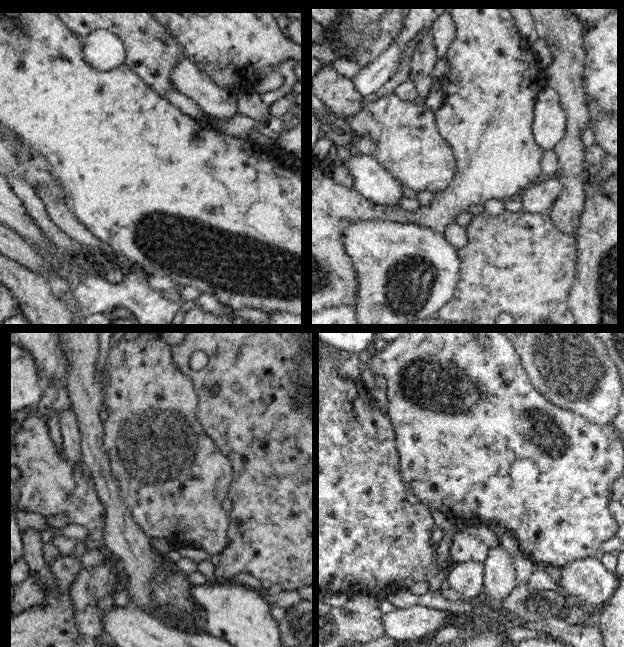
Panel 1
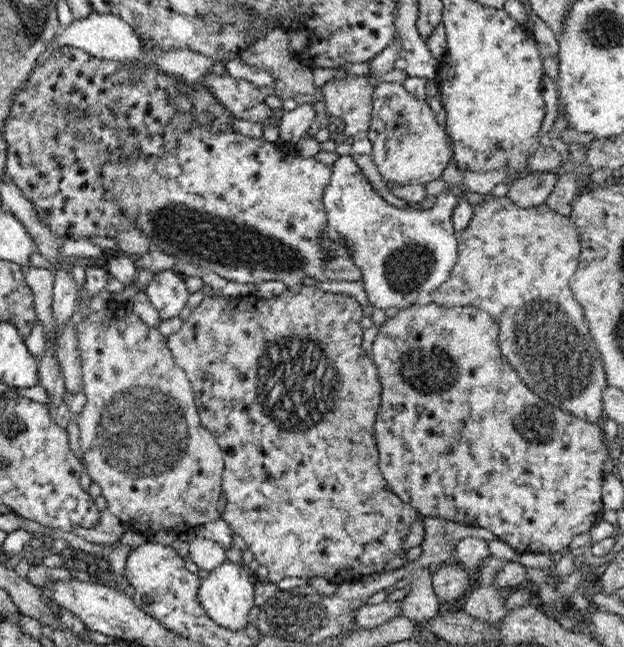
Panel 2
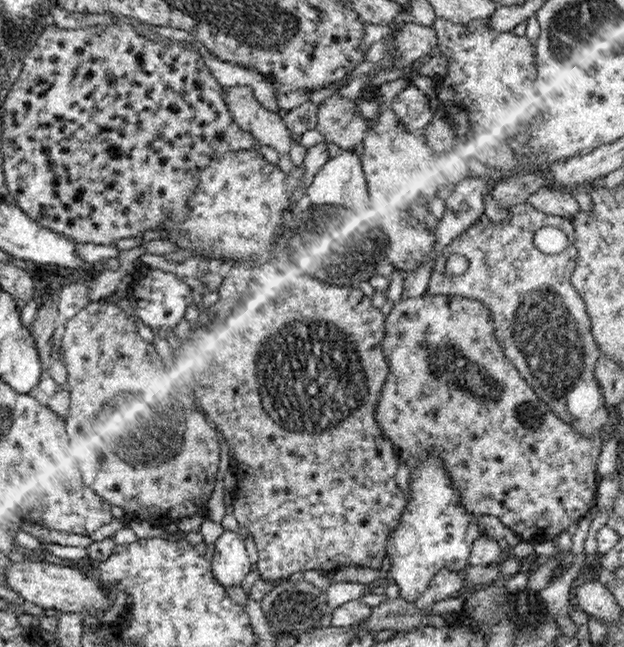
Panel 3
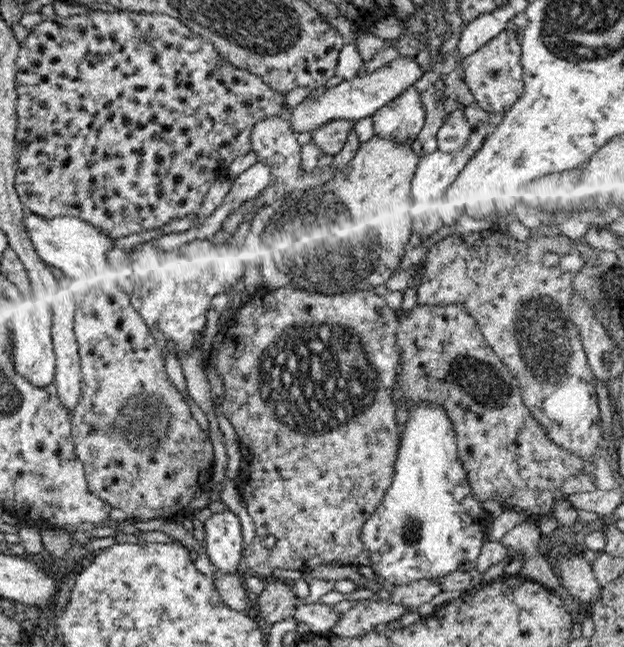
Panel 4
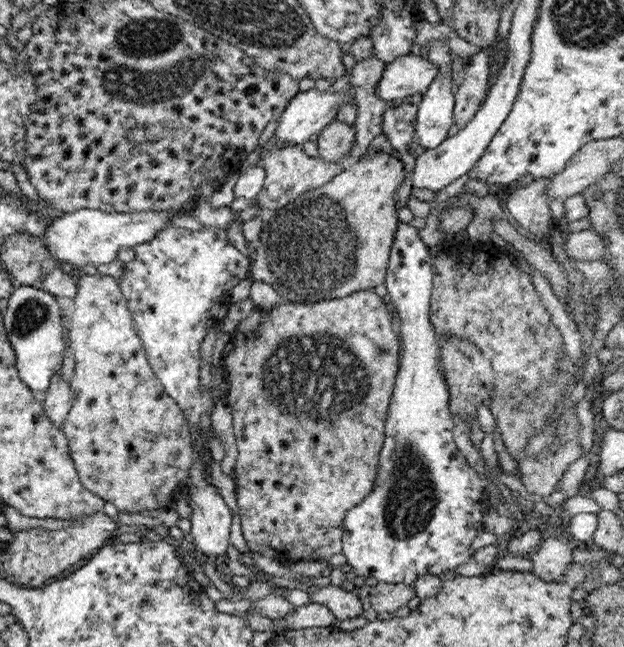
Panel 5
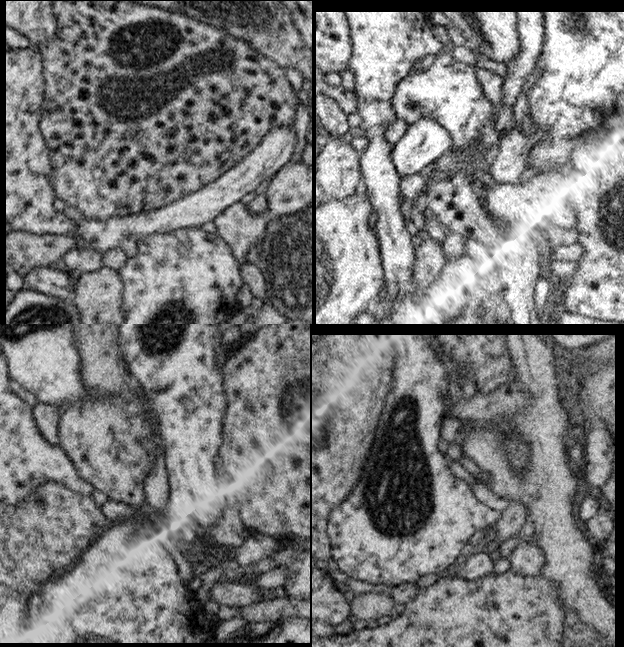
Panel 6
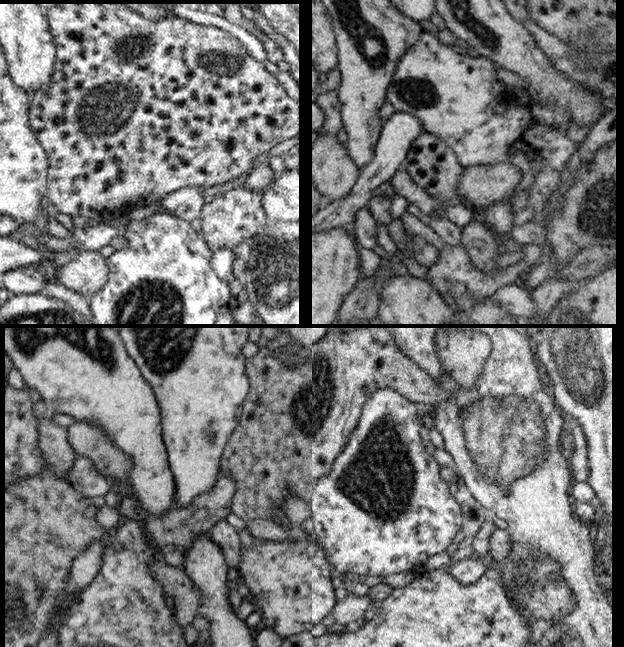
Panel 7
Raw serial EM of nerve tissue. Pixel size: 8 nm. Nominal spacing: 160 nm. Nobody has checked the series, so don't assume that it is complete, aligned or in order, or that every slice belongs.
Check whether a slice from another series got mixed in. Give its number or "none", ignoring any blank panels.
none

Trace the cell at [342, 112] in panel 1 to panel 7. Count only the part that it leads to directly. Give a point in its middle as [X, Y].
[326, 164]

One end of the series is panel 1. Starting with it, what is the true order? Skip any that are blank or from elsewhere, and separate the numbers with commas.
1, 2, 3, 4, 5, 6, 7

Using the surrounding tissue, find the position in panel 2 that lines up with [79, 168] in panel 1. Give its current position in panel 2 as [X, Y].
[91, 156]

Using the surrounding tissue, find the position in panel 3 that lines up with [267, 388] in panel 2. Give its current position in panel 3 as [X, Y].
[273, 384]

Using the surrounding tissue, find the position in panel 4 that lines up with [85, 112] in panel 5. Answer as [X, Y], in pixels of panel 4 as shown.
[78, 114]

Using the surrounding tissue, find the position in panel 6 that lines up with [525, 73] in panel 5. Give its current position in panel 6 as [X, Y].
[523, 88]

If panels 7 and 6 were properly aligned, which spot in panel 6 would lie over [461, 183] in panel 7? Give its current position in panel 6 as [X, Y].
[468, 198]

